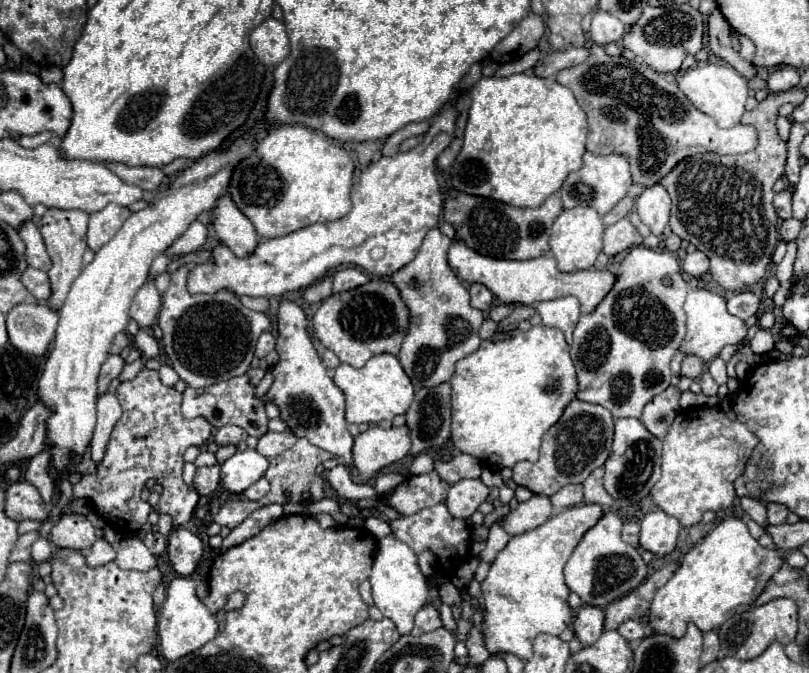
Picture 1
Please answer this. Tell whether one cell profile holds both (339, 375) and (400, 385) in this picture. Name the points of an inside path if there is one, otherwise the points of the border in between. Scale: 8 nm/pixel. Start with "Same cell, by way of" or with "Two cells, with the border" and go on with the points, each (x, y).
Same cell, by way of (389, 387)

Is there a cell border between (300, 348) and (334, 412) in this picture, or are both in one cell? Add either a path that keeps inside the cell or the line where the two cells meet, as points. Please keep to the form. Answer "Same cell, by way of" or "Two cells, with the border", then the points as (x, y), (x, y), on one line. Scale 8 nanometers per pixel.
Same cell, by way of (324, 405)

